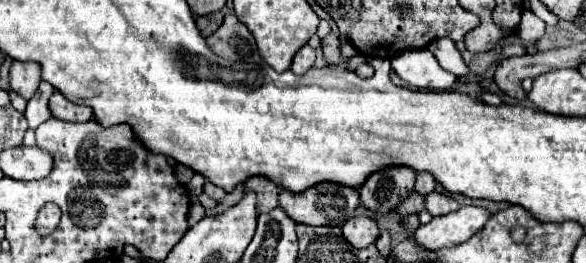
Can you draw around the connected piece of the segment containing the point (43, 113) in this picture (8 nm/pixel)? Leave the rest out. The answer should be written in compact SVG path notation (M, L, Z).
M41 81L41 85L39 85L39 89L37 89L37 93L33 95L33 99L27 103L27 109L25 109L25 117L27 117L27 121L29 121L29 127L31 129L37 129L41 123L45 123L47 119L51 119L53 115L51 115L51 111L49 111L49 107L47 107L47 101L49 101L49 97L51 97L51 93L53 93L55 89L51 87L51 83L47 83L47 81Z

